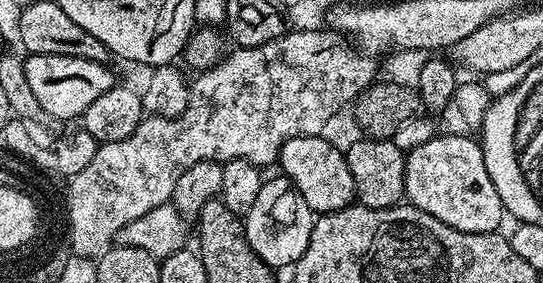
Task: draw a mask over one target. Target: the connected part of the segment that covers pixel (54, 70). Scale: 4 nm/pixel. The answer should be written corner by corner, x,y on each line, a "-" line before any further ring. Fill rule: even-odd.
30,54
23,62
30,90
41,107
60,123
82,118
86,108
101,95
117,85
117,79
106,68
106,64
89,59
73,59
65,55

